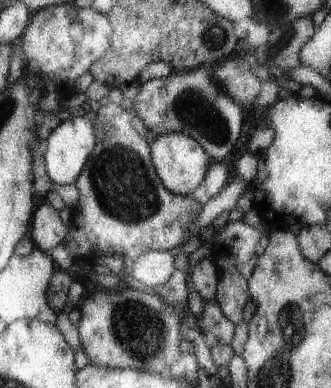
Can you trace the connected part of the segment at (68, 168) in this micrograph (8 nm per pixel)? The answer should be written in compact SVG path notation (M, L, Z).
M66 116L59 117L59 123L51 135L47 137L47 155L43 157L43 165L47 165L46 176L53 184L71 185L78 179L81 168L86 164L87 158L95 145L95 135L91 116Z

